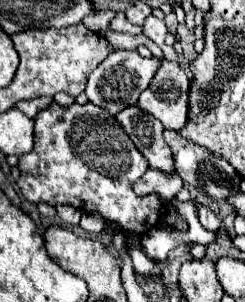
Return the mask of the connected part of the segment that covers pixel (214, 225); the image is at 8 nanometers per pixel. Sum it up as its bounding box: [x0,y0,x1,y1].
[199,206,221,232]

